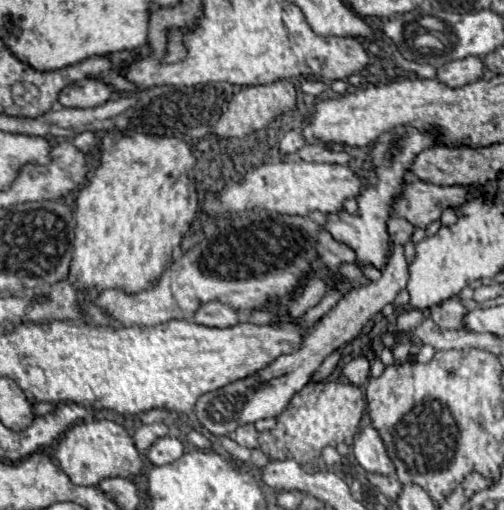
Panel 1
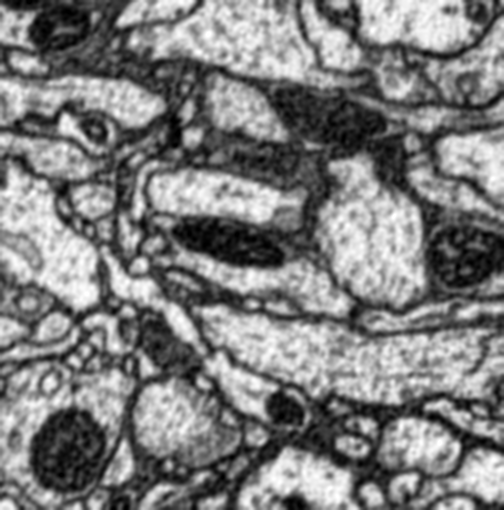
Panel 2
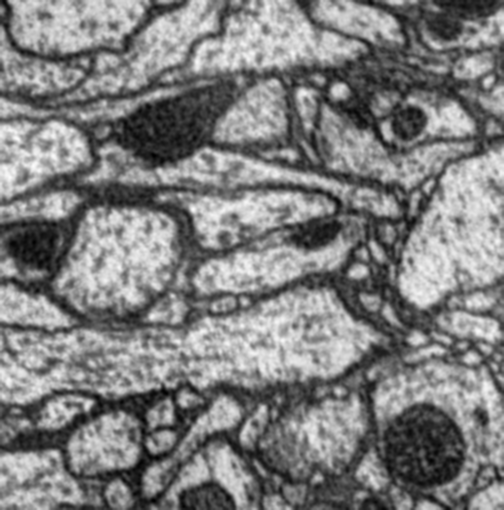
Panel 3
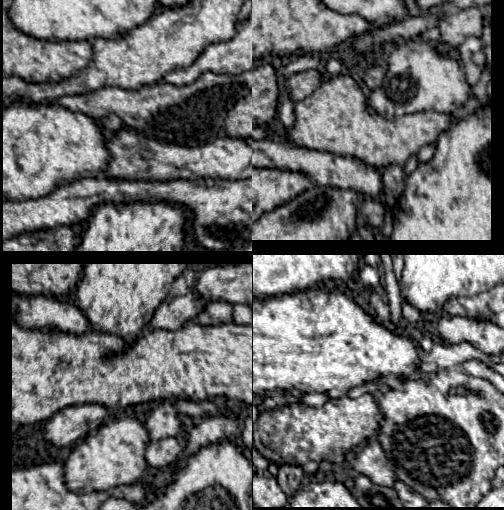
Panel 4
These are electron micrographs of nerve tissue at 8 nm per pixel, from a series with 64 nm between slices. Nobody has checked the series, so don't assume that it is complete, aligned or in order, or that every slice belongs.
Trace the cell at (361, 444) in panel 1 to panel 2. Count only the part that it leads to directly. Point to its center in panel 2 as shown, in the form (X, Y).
(121, 468)

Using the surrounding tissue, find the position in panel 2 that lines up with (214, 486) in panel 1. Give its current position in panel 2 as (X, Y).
(292, 488)

